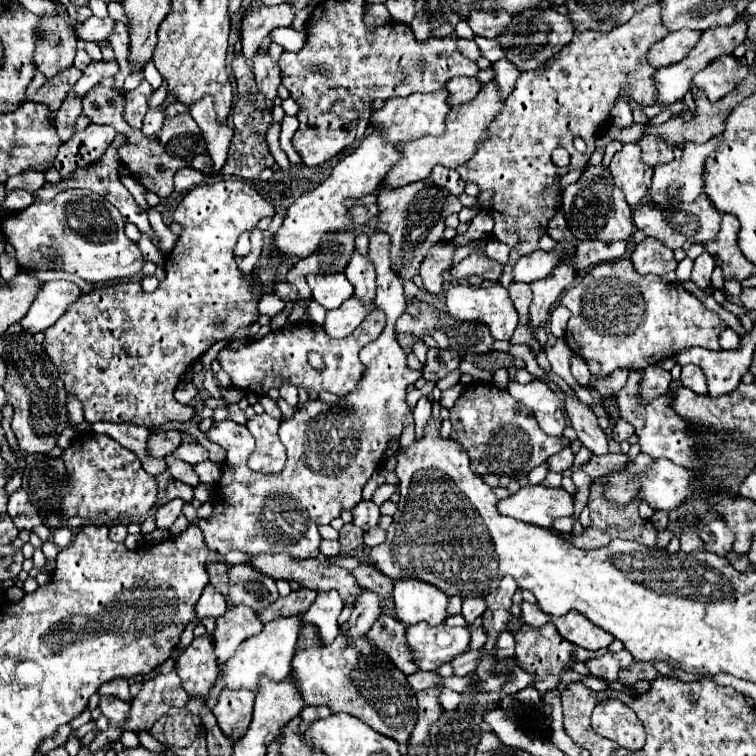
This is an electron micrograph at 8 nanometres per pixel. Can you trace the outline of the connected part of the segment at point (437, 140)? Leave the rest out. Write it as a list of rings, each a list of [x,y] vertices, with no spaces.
[[[489,81],[487,85],[483,85],[481,93],[475,99],[471,99],[469,103],[455,105],[449,111],[449,121],[445,121],[443,137],[427,135],[427,137],[409,141],[409,143],[401,143],[403,159],[389,171],[389,177],[385,177],[385,183],[389,187],[401,187],[401,185],[407,185],[419,179],[427,179],[431,173],[431,167],[435,165],[445,165],[449,169],[463,165],[477,153],[477,145],[489,137],[489,125],[501,115],[503,109],[505,109],[505,101],[501,99],[497,81]]]

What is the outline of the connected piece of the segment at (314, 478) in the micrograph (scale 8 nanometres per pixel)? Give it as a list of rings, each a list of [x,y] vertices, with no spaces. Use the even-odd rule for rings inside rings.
[[[373,231],[369,235],[369,257],[377,269],[377,297],[375,305],[385,311],[387,325],[381,337],[369,345],[365,345],[359,353],[361,363],[367,365],[365,377],[361,385],[353,389],[345,399],[335,405],[327,405],[323,401],[307,401],[295,409],[291,419],[283,419],[281,423],[281,443],[287,449],[287,465],[277,475],[259,475],[251,471],[247,465],[248,458],[255,450],[255,439],[245,425],[235,423],[231,419],[215,423],[207,437],[227,449],[227,459],[222,467],[221,479],[217,483],[215,495],[215,509],[213,515],[199,523],[205,545],[211,551],[227,553],[231,549],[247,551],[251,555],[259,553],[287,553],[295,559],[311,559],[319,553],[319,525],[331,523],[343,509],[353,509],[361,501],[361,489],[371,479],[371,475],[383,465],[385,451],[391,441],[395,441],[401,431],[405,429],[405,421],[413,415],[413,409],[407,405],[407,385],[415,383],[421,377],[421,371],[407,369],[407,357],[395,339],[395,321],[405,309],[405,295],[403,295],[403,279],[393,271],[389,259],[389,245],[391,239],[383,231]]]

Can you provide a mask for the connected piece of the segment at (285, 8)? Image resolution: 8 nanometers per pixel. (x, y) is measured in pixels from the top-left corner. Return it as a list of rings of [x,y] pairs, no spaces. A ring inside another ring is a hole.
[[[283,3],[283,5],[271,5],[271,7],[261,5],[257,13],[249,15],[243,21],[241,43],[243,43],[245,61],[249,67],[253,67],[253,53],[257,53],[261,41],[269,35],[269,31],[275,27],[289,27],[295,17],[297,17],[297,9],[289,3]]]

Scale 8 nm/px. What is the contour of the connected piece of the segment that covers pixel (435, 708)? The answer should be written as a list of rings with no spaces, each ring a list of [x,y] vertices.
[[[433,685],[433,687],[417,693],[417,705],[419,705],[417,723],[409,737],[409,745],[429,745],[431,725],[443,715],[443,707],[439,703],[441,691],[443,691],[441,685]]]

